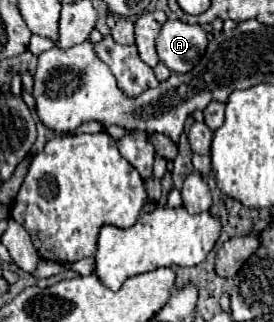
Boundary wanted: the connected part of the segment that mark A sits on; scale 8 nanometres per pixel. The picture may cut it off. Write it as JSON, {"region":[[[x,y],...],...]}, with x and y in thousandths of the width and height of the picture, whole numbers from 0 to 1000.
{"region":[[[613,59],[569,121],[584,189],[635,227],[686,227],[752,158],[759,121],[730,78],[686,78],[650,59]]]}

